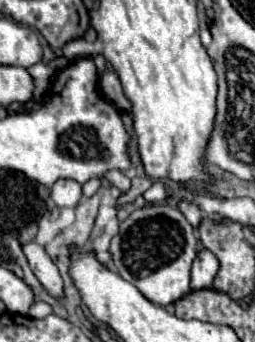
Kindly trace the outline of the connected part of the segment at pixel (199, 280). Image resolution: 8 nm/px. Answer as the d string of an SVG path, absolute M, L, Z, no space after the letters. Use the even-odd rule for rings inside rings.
M202 249L194 263L192 263L192 281L190 281L190 289L192 291L198 291L198 289L210 289L212 287L212 281L218 273L218 261L216 261L216 255L210 253L208 249Z

